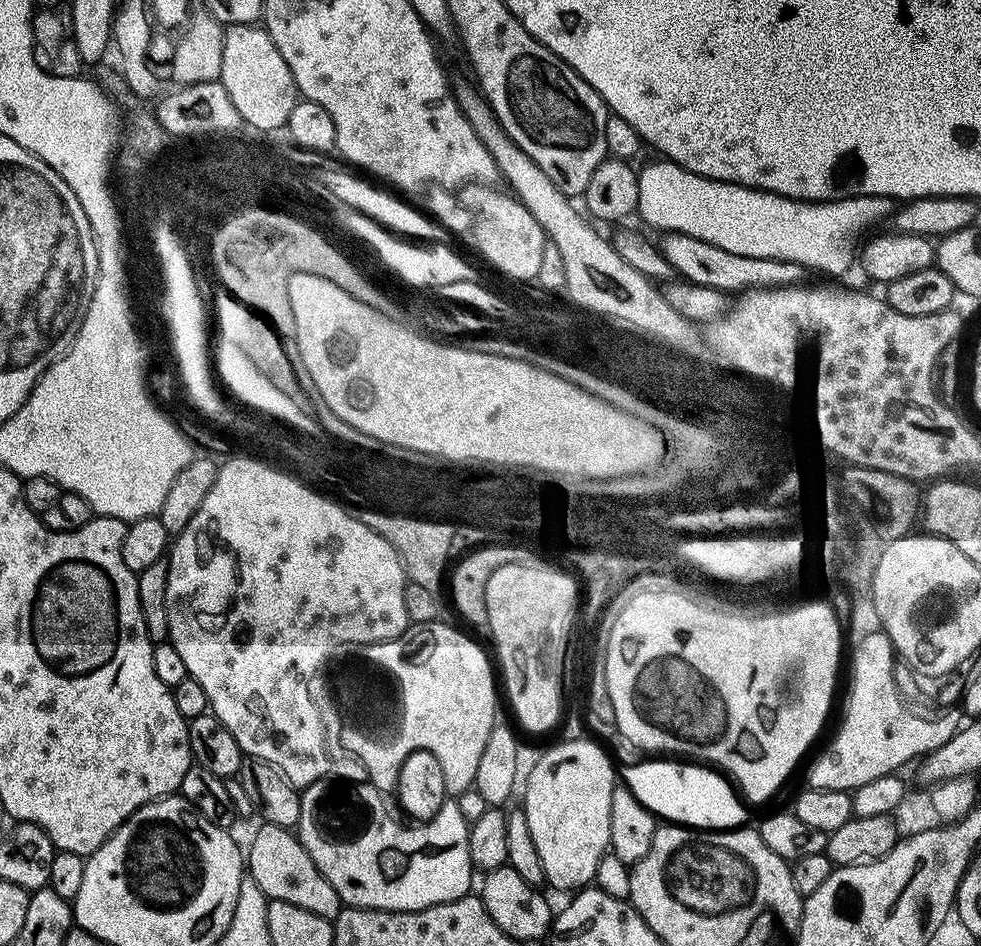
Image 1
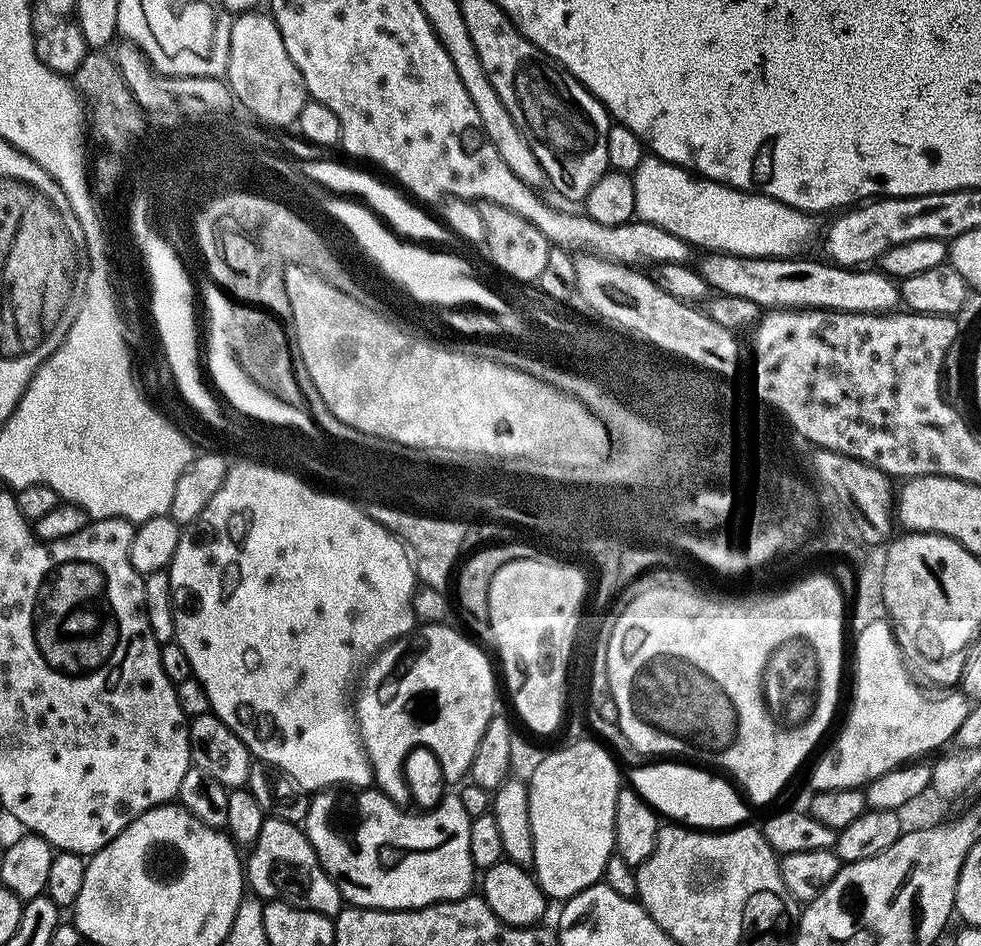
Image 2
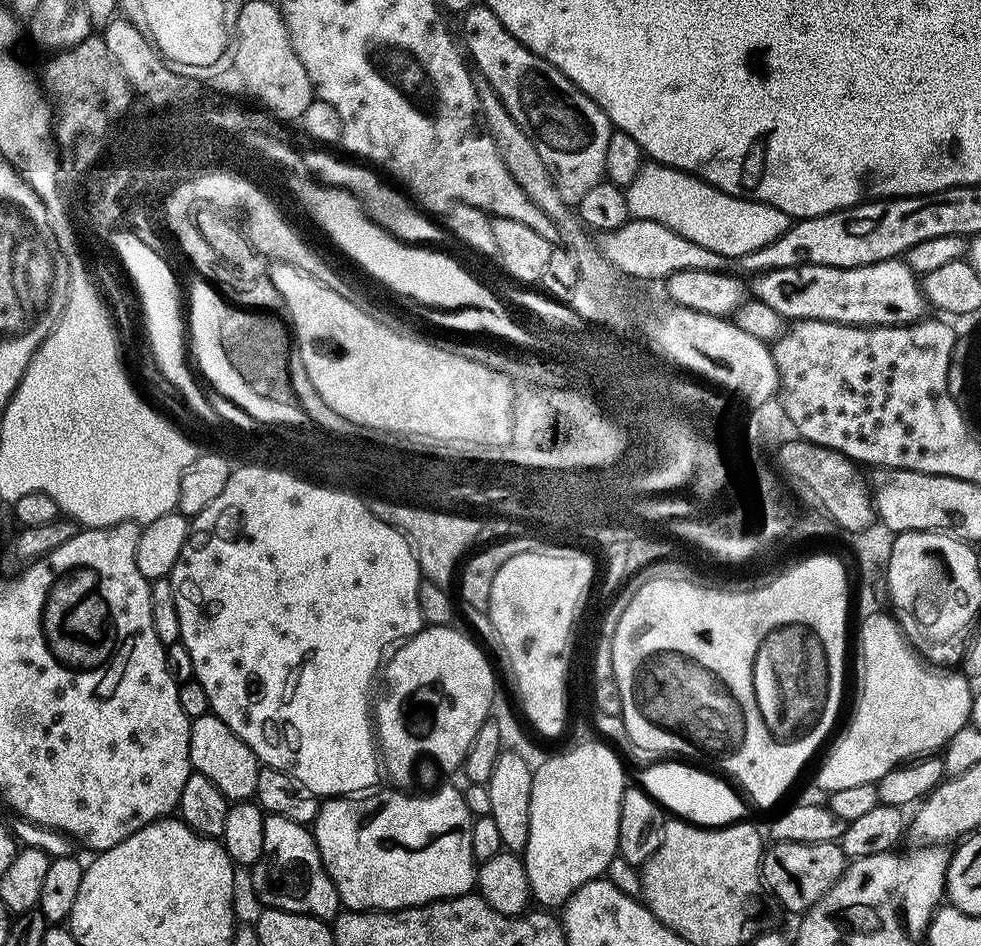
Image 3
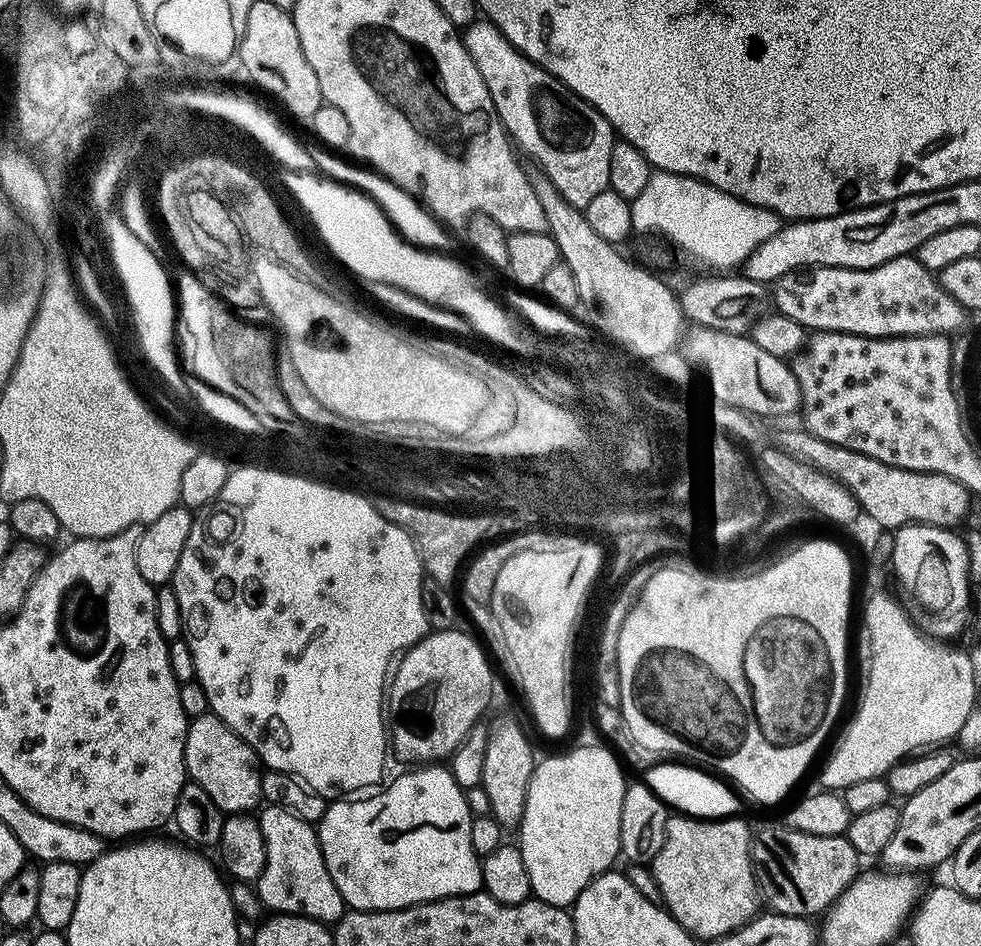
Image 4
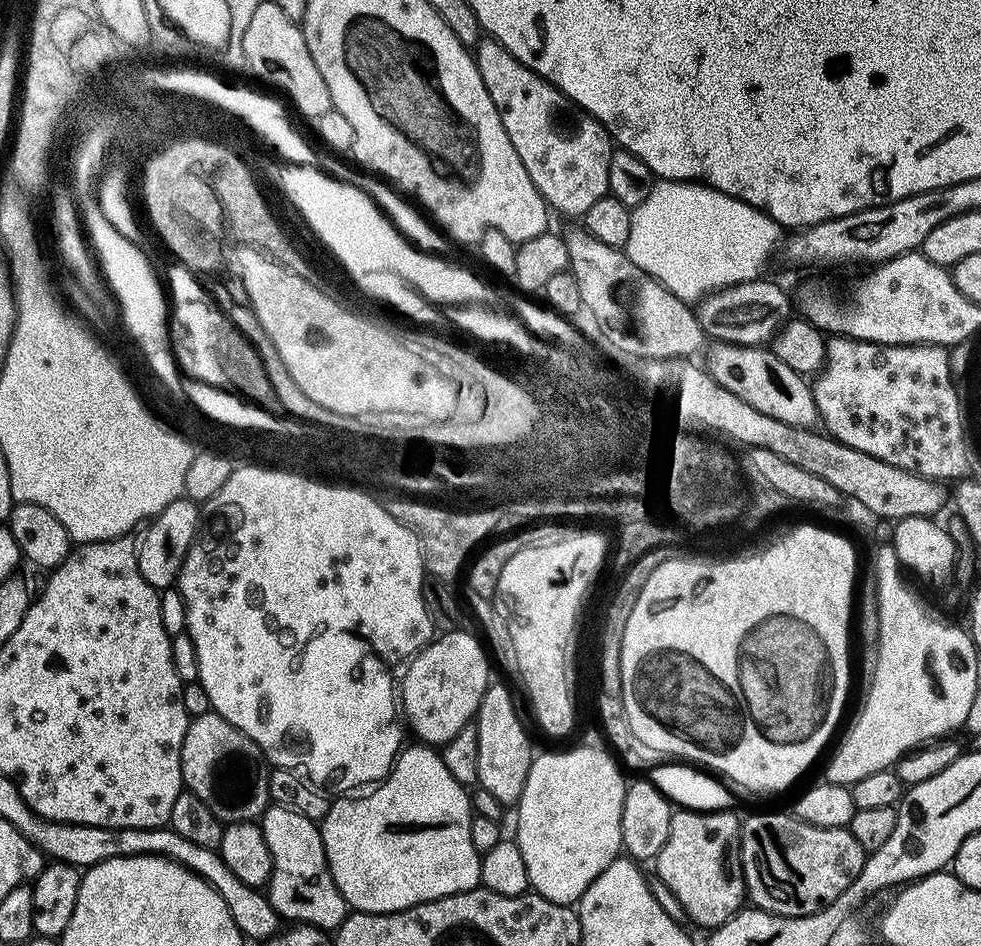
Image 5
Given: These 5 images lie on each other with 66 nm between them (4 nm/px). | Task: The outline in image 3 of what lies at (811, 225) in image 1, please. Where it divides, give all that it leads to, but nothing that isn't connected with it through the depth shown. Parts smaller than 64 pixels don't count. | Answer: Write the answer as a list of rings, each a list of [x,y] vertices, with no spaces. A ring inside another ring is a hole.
[[[655,162],[645,163],[626,191],[631,219],[662,222],[662,226],[670,226],[670,230],[690,238],[690,242],[698,242],[698,246],[706,246],[729,258],[739,258],[774,242],[790,225],[790,217],[774,206],[731,196],[699,176]]]

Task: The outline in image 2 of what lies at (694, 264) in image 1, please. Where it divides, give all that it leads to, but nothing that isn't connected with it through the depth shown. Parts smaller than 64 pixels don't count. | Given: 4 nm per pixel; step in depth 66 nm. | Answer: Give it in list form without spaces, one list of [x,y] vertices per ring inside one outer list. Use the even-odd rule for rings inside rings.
[[[709,251],[698,263],[698,271],[700,277],[707,282],[709,289],[713,293],[722,296],[733,296],[734,298],[746,298],[750,302],[760,305],[764,310],[779,310],[781,308],[795,308],[797,310],[802,308],[826,308],[829,312],[894,312],[901,307],[902,301],[900,298],[900,285],[893,277],[889,276],[883,270],[875,270],[876,272],[864,272],[868,270],[857,270],[855,267],[843,267],[837,263],[825,262],[823,264],[820,260],[792,260],[796,258],[765,258],[763,256],[736,256],[732,252],[714,252]]]

